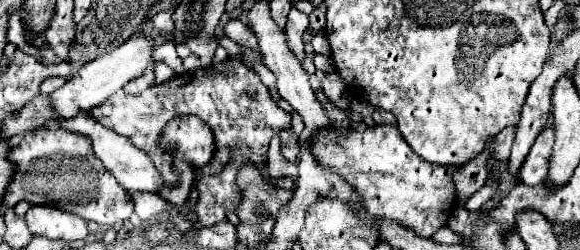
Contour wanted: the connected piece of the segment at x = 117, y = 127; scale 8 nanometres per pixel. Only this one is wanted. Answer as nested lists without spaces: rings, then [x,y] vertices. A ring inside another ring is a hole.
[[[227,59],[221,65],[213,65],[209,69],[199,69],[193,73],[185,73],[181,77],[173,77],[163,85],[153,85],[139,95],[115,93],[103,105],[91,109],[91,117],[105,125],[107,129],[131,139],[131,143],[143,149],[155,163],[155,167],[167,177],[167,183],[175,181],[179,185],[179,177],[171,171],[171,157],[159,147],[159,133],[167,125],[167,121],[179,115],[195,115],[203,119],[217,141],[215,157],[209,165],[195,171],[195,187],[199,189],[199,201],[195,213],[199,217],[201,227],[215,225],[225,219],[225,211],[235,211],[239,201],[239,189],[235,189],[235,173],[239,165],[251,161],[259,165],[261,173],[267,173],[267,149],[273,135],[281,129],[289,129],[291,113],[283,111],[269,95],[269,89],[261,83],[261,79],[247,69],[241,61]],[[253,87],[255,95],[249,95],[247,89]]]

